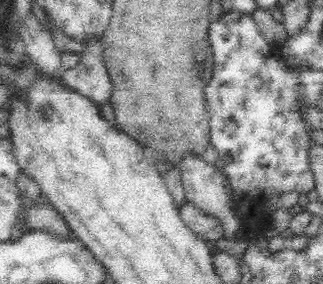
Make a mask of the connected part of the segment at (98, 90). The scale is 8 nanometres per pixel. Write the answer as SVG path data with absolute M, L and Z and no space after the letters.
M104 31L84 36L80 41L82 51L77 53L78 61L62 74L62 78L70 86L74 86L82 94L88 94L98 103L110 100L116 89L114 78L104 61L104 37Z

